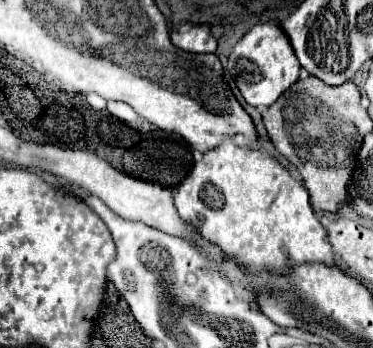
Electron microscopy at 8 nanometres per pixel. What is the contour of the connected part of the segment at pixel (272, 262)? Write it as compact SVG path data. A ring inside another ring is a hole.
M224 141L224 143L220 143L218 147L206 151L204 157L202 157L202 161L200 161L198 165L194 165L194 169L192 169L190 175L182 181L182 185L180 185L178 193L176 193L176 209L178 209L180 217L182 217L184 221L188 221L190 225L194 225L194 227L200 231L200 235L202 235L204 239L208 239L210 243L218 245L218 247L224 251L226 257L236 257L236 261L238 261L246 271L260 271L262 267L270 267L270 269L274 269L274 271L282 271L282 273L284 273L284 271L290 269L292 263L306 263L306 261L308 261L308 263L310 263L310 261L318 261L318 263L334 265L334 253L332 253L330 243L326 241L326 229L324 229L324 227L320 225L320 221L316 219L314 211L310 211L310 203L308 203L308 201L310 201L310 197L308 197L308 191L302 187L302 183L300 183L298 179L294 179L292 173L290 173L284 165L280 165L274 157L264 155L260 149L238 147L238 145L230 143L230 141Z

